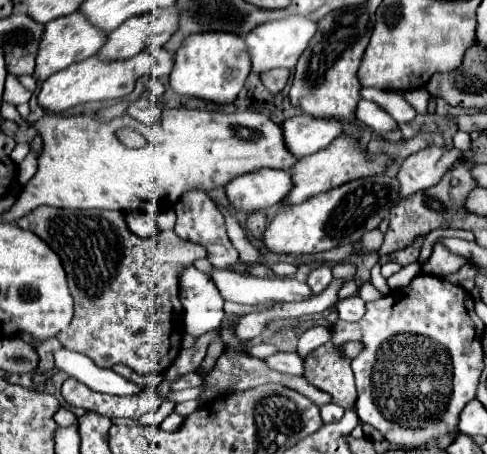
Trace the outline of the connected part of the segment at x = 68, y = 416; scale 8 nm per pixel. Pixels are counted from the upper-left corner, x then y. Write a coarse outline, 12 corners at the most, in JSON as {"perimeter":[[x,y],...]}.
{"perimeter":[[64,407],[54,415],[60,427],[78,425],[78,417]]}

